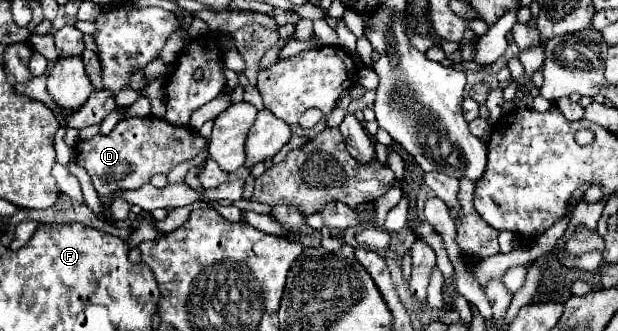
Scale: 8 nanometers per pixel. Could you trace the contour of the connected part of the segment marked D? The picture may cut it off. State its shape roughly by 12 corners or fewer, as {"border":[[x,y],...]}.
{"border":[[148,115],[78,141],[100,199],[138,189],[208,141]]}

